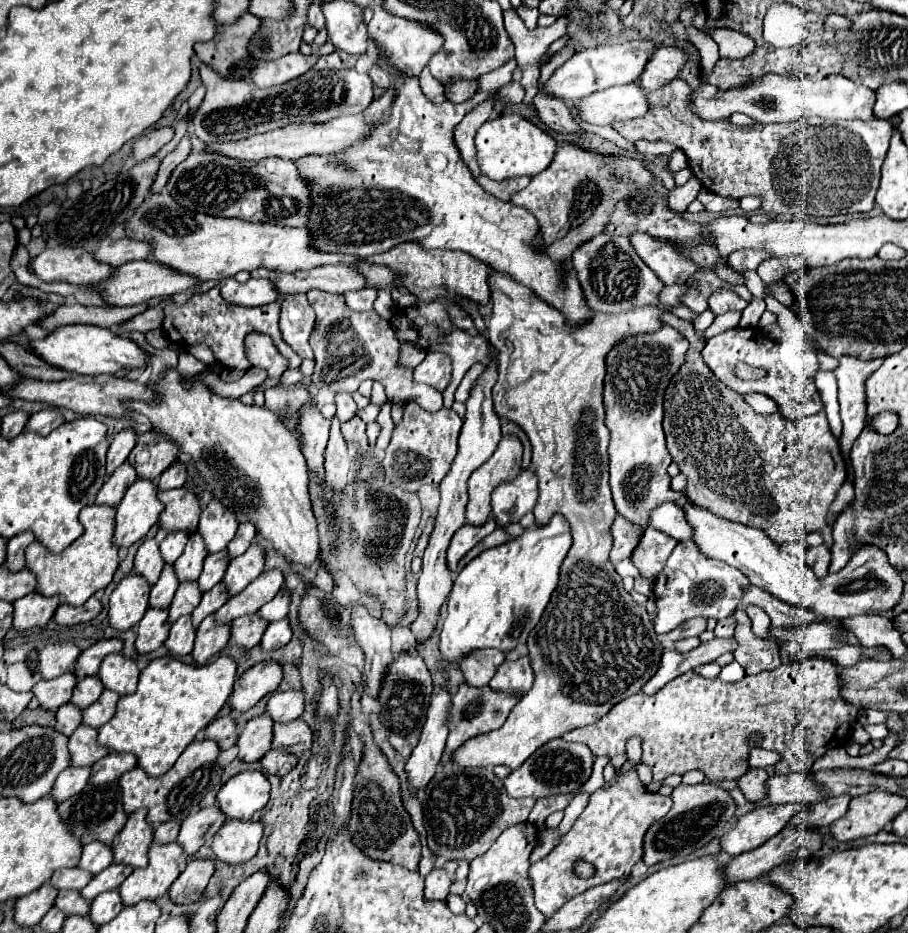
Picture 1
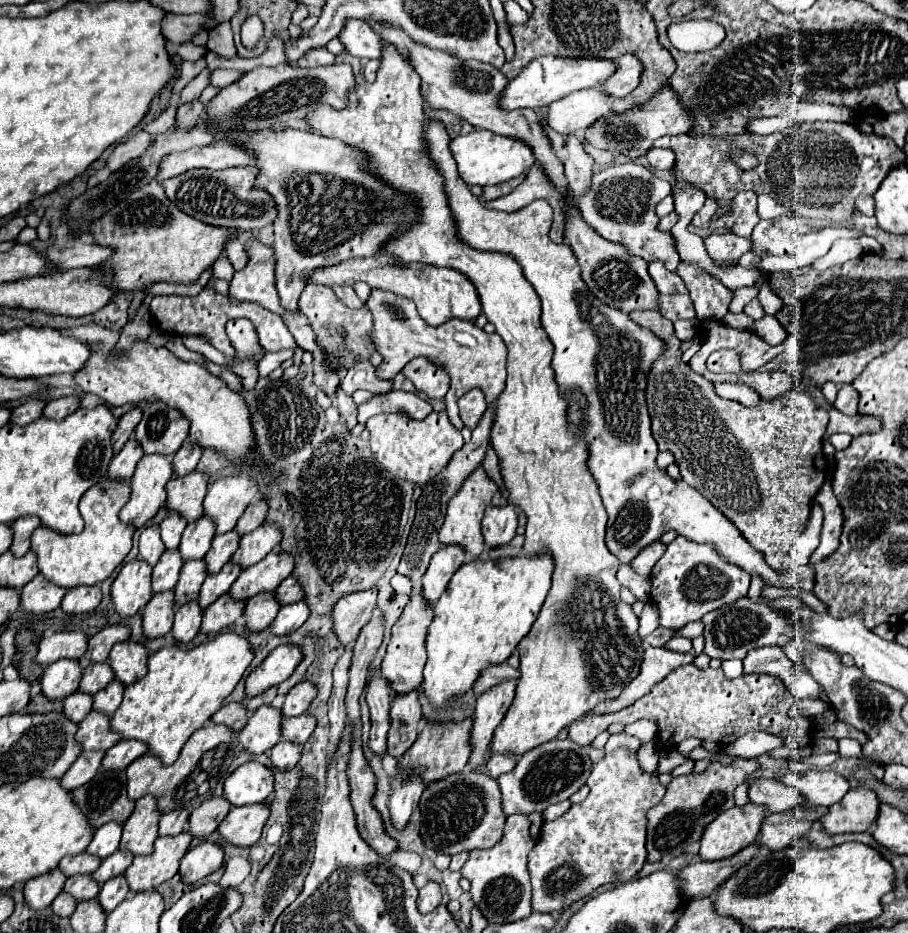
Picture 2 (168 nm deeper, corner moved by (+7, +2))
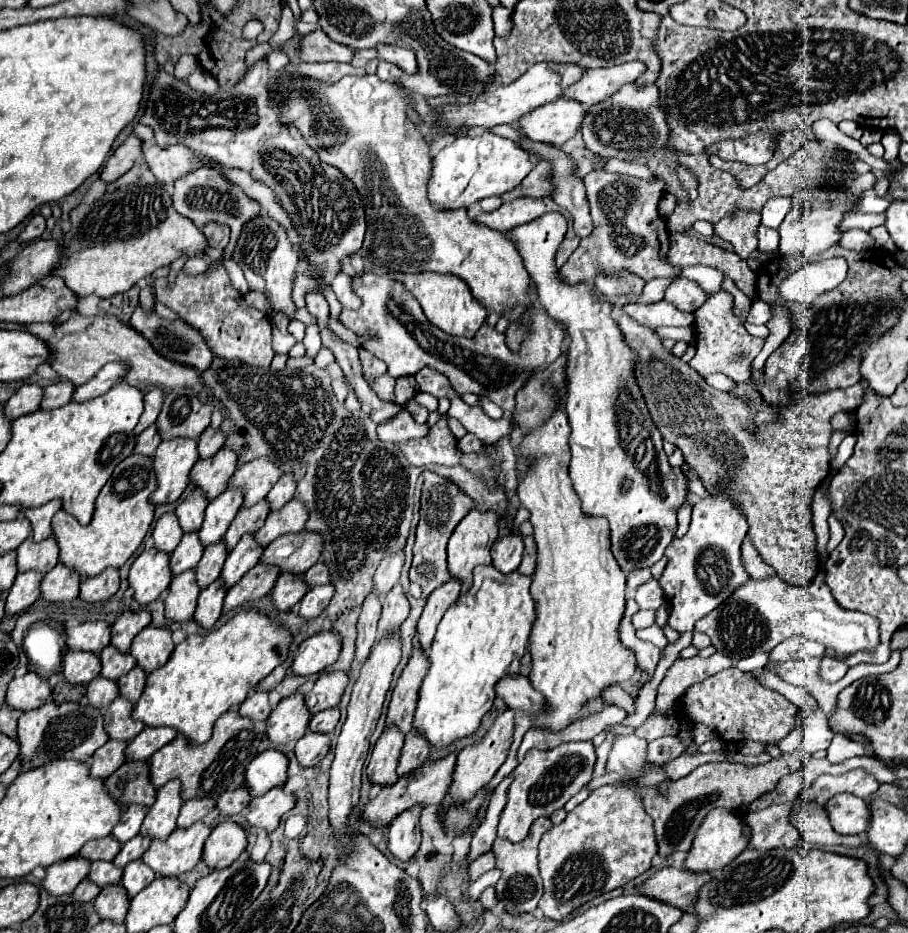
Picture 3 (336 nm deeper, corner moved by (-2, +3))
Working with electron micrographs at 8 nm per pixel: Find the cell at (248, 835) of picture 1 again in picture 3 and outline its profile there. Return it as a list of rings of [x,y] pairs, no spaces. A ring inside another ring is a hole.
[[[273,787],[265,795],[251,799],[251,805],[247,807],[247,821],[251,827],[261,827],[271,833],[273,829],[277,829],[281,815],[291,811],[295,803],[295,795],[285,793],[281,787]]]

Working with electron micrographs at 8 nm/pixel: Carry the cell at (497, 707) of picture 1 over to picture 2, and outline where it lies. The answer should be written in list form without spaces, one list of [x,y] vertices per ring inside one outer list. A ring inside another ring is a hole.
[[[464,718],[460,722],[426,722],[422,732],[418,734],[412,748],[404,754],[400,766],[404,770],[416,768],[418,774],[422,774],[424,784],[436,782],[438,778],[444,778],[446,774],[458,772],[466,766],[470,754],[472,754],[472,718]]]

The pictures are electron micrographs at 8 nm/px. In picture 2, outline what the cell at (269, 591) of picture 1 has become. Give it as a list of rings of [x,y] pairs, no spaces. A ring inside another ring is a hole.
[[[270,552],[258,564],[246,568],[230,588],[230,596],[236,600],[248,600],[262,592],[274,592],[282,580],[292,574],[294,560],[284,552]]]

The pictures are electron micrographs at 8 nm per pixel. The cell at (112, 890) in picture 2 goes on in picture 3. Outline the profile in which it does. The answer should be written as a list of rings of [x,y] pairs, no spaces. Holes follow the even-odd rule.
[[[141,859],[131,861],[125,865],[125,873],[123,873],[123,887],[127,889],[129,897],[135,897],[141,889],[145,889],[151,881],[155,879],[155,873],[151,867],[147,867]]]

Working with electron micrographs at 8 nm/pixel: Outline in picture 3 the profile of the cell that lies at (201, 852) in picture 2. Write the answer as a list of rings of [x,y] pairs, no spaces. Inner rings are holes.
[[[221,819],[205,843],[203,859],[211,869],[229,867],[247,847],[247,835],[233,819]]]

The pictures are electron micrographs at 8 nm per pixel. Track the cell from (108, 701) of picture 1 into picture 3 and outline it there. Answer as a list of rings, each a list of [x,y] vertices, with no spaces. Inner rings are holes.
[[[141,667],[131,669],[127,675],[123,675],[119,679],[121,697],[127,697],[131,703],[137,703],[143,689],[145,689],[145,681],[147,681],[147,675],[145,675],[145,671]]]

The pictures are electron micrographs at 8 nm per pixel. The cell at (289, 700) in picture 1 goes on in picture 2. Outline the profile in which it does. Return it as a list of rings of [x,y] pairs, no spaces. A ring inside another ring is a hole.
[[[300,682],[296,684],[288,694],[286,694],[286,702],[282,706],[282,716],[290,718],[290,716],[300,716],[308,710],[312,698],[316,696],[314,684],[312,682]]]

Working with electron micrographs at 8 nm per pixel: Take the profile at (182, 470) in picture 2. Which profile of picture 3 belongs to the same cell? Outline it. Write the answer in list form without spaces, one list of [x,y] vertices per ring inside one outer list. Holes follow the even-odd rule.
[[[207,427],[199,437],[199,453],[203,459],[215,455],[225,445],[225,433],[215,427]]]

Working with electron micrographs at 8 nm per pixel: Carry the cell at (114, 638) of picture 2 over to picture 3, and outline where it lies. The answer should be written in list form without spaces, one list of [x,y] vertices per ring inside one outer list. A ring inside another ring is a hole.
[[[147,609],[141,611],[125,611],[113,623],[113,637],[111,645],[115,645],[121,653],[127,653],[131,647],[133,637],[151,623],[151,613]]]

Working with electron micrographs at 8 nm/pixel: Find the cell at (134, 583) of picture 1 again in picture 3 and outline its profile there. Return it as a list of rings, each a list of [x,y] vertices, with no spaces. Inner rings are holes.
[[[155,547],[145,549],[129,571],[129,585],[135,589],[135,601],[139,605],[149,605],[155,601],[171,583],[169,553]]]

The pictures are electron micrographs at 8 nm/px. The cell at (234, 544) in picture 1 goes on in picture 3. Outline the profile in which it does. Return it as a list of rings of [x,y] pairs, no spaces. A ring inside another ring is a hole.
[[[285,473],[285,475],[279,479],[279,483],[275,483],[273,489],[271,489],[269,495],[267,495],[267,501],[269,501],[271,509],[281,509],[281,505],[285,505],[285,503],[293,497],[295,487],[297,487],[297,485],[295,485],[293,475],[291,475],[291,473]]]

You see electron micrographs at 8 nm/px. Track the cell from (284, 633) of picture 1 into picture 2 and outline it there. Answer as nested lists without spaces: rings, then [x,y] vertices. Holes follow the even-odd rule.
[[[298,602],[298,604],[290,604],[290,606],[282,606],[278,616],[274,618],[274,622],[270,624],[270,632],[274,636],[286,636],[290,632],[294,632],[296,628],[300,628],[308,618],[308,606],[306,602]]]

